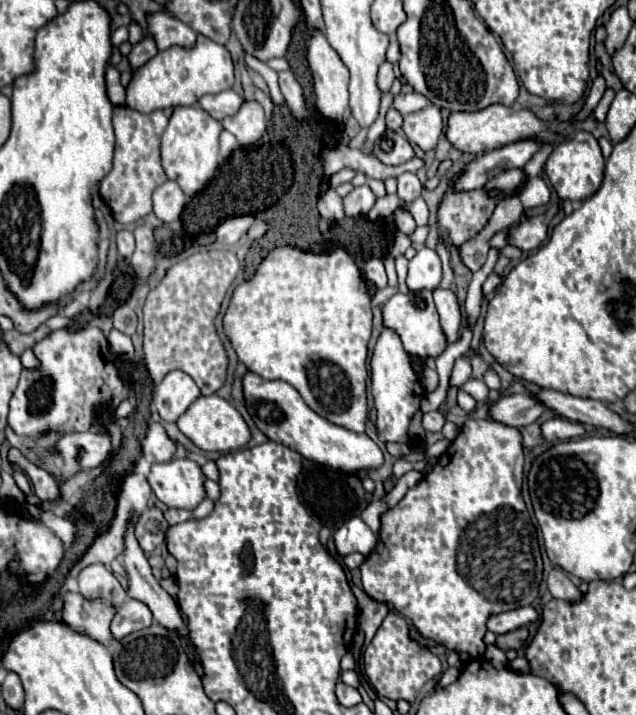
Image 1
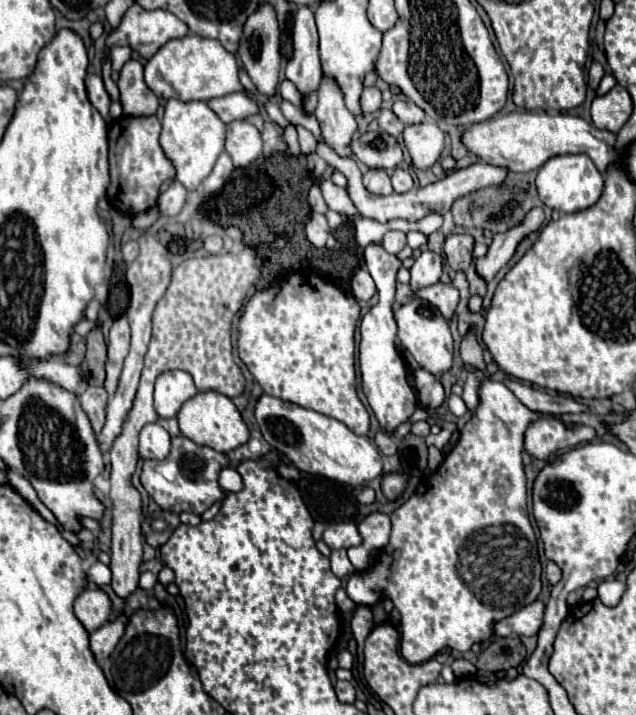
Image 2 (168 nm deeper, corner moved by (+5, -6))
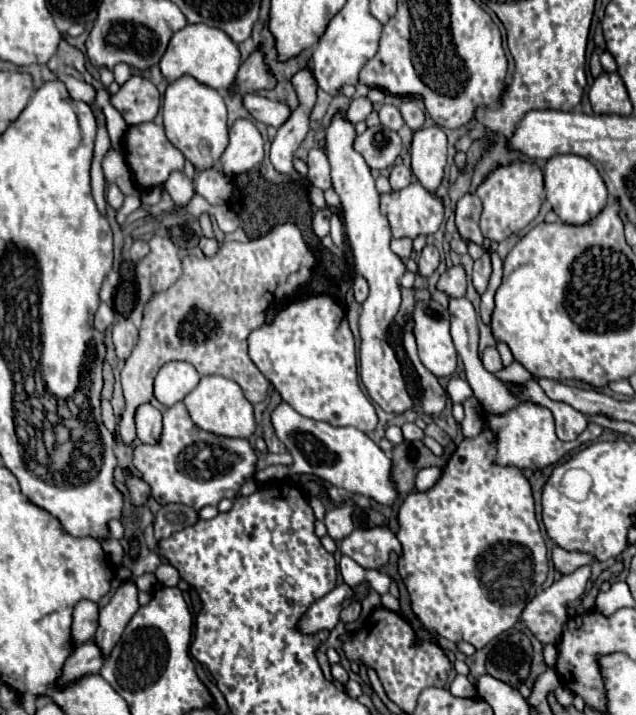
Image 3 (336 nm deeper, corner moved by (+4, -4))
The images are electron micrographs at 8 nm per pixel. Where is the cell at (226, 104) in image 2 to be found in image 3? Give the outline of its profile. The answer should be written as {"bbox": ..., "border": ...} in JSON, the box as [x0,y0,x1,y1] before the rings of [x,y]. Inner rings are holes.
{"bbox":[243,94,289,128],"border":[[[245,94],[243,106],[253,114],[255,120],[259,120],[267,126],[275,126],[275,128],[279,128],[289,116],[289,108],[285,104],[273,102],[269,98],[259,96],[259,94]]]}

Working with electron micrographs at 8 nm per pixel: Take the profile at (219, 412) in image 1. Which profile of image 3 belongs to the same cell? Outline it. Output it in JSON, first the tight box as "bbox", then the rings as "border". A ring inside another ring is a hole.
{"bbox":[183,376,255,438],"border":[[[203,376],[195,390],[191,390],[183,404],[197,428],[223,438],[249,438],[255,432],[253,406],[245,400],[239,384],[223,376]]]}

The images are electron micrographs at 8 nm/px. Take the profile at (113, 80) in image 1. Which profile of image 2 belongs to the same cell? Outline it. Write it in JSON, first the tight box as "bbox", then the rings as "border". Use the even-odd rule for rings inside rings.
{"bbox":[86,76,110,120],"border":[[[86,76],[86,92],[88,92],[88,100],[92,102],[92,106],[108,120],[108,106],[110,106],[110,96],[102,84],[100,76]]]}

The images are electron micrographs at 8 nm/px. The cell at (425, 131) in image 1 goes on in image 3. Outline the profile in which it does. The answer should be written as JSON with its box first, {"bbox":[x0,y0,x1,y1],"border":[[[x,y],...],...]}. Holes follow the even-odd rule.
{"bbox":[411,126,447,192],"border":[[[429,126],[413,132],[411,166],[417,180],[435,192],[443,180],[447,164],[447,136],[439,126]]]}

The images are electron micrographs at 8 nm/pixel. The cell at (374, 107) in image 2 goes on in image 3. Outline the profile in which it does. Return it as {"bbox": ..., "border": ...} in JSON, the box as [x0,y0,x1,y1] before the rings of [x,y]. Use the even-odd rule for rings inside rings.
{"bbox":[345,96,373,124],"border":[[[365,96],[365,98],[353,98],[349,110],[345,112],[345,118],[347,118],[349,122],[357,124],[357,122],[365,120],[365,118],[371,114],[371,110],[373,110],[373,104],[371,104],[371,100],[369,100],[367,96]]]}

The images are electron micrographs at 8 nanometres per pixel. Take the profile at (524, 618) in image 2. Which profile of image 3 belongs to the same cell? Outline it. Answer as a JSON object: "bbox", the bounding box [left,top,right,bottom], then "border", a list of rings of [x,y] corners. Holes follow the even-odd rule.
{"bbox":[519,566,591,644],"border":[[[587,566],[587,568],[579,568],[579,570],[575,570],[573,574],[561,576],[561,580],[557,580],[557,582],[555,582],[553,586],[549,586],[547,590],[541,590],[541,592],[525,606],[519,622],[525,624],[539,642],[543,642],[543,644],[557,644],[557,642],[559,642],[559,636],[561,636],[561,630],[563,630],[565,622],[567,622],[567,604],[569,604],[571,600],[577,600],[577,598],[583,594],[589,576],[591,576],[591,568],[589,568],[589,566]]]}

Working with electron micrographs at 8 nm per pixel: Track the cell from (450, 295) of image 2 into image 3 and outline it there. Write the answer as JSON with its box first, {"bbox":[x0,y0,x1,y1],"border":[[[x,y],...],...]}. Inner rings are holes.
{"bbox":[437,266,467,298],"border":[[[453,266],[445,274],[441,274],[441,278],[437,282],[437,290],[445,292],[449,298],[463,298],[465,284],[467,284],[467,278],[465,278],[463,266]]]}

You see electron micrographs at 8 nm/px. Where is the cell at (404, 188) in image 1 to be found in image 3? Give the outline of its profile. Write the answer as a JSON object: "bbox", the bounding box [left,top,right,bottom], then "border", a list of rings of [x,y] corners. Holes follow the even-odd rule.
{"bbox":[389,164,411,190],"border":[[[397,164],[397,166],[393,166],[389,180],[391,180],[393,190],[403,190],[405,186],[411,184],[411,170],[405,168],[403,164]]]}

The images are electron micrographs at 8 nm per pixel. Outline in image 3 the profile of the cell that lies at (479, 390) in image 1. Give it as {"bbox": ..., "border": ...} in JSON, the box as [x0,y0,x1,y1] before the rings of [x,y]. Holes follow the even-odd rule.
{"bbox":[447,376,473,402],"border":[[[451,376],[449,384],[447,384],[447,392],[449,392],[449,396],[451,396],[453,402],[465,402],[473,394],[471,388],[469,388],[469,384],[465,380],[457,378],[457,376]]]}

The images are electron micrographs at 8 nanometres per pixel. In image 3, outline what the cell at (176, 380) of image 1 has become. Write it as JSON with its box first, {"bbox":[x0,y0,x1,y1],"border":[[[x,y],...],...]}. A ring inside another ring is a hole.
{"bbox":[155,362,201,406],"border":[[[169,362],[155,378],[155,398],[163,406],[173,406],[199,384],[199,378],[201,376],[189,362]]]}

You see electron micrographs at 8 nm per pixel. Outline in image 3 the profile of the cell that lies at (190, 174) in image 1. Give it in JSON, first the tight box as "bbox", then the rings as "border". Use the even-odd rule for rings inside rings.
{"bbox":[163,76,227,170],"border":[[[183,76],[169,84],[163,96],[163,124],[167,140],[179,148],[197,170],[215,166],[227,148],[227,108],[223,98],[217,90],[199,84],[191,76]]]}

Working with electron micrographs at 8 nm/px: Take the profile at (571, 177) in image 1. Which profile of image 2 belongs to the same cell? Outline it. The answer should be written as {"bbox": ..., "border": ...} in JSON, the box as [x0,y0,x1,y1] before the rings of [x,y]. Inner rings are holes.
{"bbox":[536,154,604,214],"border":[[[586,154],[554,156],[538,170],[536,188],[538,188],[540,200],[548,208],[560,210],[564,214],[572,214],[572,212],[578,212],[578,210],[586,210],[586,208],[590,208],[598,202],[602,188],[604,188],[604,178]]]}

